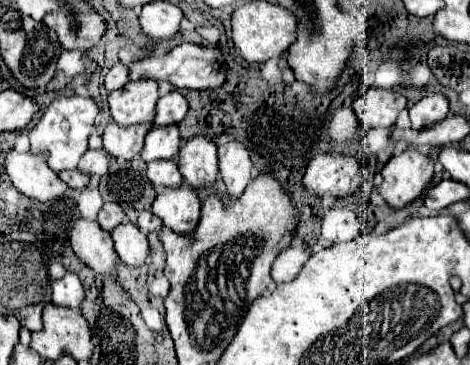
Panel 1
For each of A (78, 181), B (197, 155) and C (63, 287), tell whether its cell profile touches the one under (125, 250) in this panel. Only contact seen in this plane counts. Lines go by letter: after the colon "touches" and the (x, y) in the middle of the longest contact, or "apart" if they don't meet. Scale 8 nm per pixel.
A: apart
B: apart
C: apart

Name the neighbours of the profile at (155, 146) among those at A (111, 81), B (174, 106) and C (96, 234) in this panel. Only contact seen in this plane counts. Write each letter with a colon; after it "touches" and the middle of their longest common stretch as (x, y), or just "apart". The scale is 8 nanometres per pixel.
A: apart
B: touches (165, 125)
C: apart

